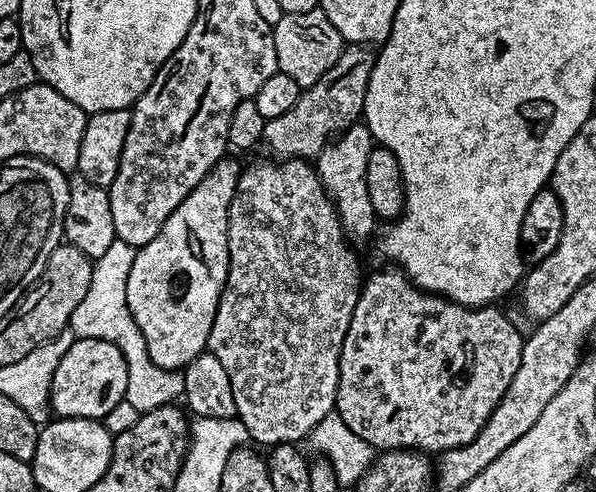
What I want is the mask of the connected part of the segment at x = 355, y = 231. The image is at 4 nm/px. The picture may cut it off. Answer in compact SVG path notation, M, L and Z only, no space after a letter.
M360 121L346 127L314 160L313 166L319 173L327 197L335 205L335 212L343 226L343 234L348 240L367 239L375 231L377 216L373 201L369 201L369 185L365 181L365 168L369 166L369 153L373 140L366 123Z

